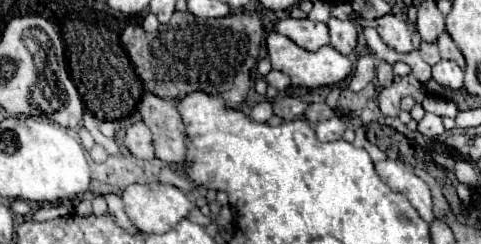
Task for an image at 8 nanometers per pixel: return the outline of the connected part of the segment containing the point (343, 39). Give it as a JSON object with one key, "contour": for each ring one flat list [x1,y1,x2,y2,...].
{"contour":[[331,17,327,21,329,33,331,33,331,47,337,49,341,55,351,55,357,47,357,29,351,21,341,21,337,17]]}

